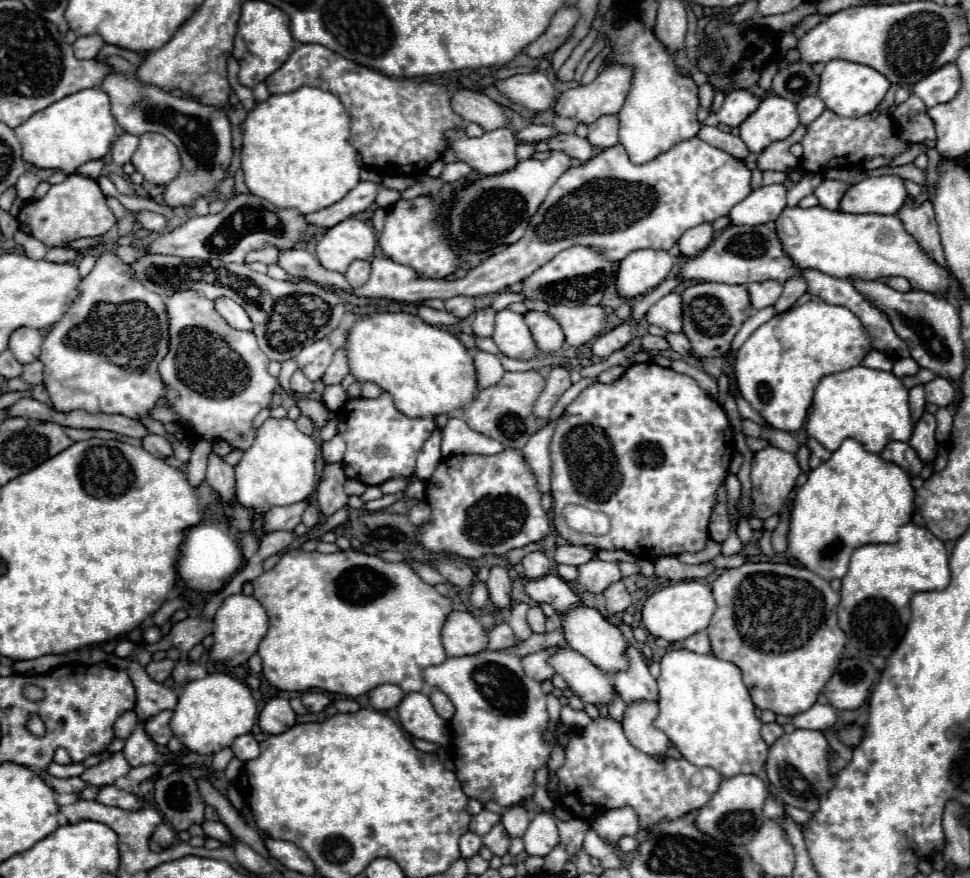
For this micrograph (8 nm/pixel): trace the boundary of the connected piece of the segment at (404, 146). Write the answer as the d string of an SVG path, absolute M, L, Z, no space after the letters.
M299 45L285 65L277 69L273 75L265 79L265 85L269 93L291 93L297 91L299 87L323 87L325 91L331 91L337 95L347 109L351 117L351 145L361 153L363 163L371 169L379 169L385 173L397 173L397 175L421 175L427 171L427 167L441 159L445 151L443 143L443 131L449 129L449 125L463 125L463 119L453 113L449 105L449 95L455 87L461 83L451 83L445 87L433 85L429 81L415 81L415 79L395 79L387 77L379 71L373 71L369 67L357 65L353 61L343 59L341 55L325 49L323 45Z

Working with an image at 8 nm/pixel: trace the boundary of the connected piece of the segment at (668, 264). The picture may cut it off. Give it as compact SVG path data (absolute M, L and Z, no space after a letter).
M641 249L627 255L615 275L615 291L621 299L633 299L655 289L661 281L667 279L673 265L677 263L667 251Z

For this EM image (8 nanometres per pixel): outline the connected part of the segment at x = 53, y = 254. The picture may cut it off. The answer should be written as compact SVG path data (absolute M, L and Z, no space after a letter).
M71 247L49 249L45 255L45 261L51 261L51 263L73 263L75 259L77 259L77 251Z

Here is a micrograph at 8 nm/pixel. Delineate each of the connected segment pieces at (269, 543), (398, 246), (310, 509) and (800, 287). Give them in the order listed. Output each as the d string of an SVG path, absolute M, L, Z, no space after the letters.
M273 531L273 533L263 535L263 537L259 539L257 555L263 557L263 559L267 559L267 557L271 557L271 555L275 555L275 553L281 553L281 551L285 551L287 547L291 547L293 541L295 541L295 537L293 537L291 531Z
M417 197L411 201L399 199L393 207L389 207L385 229L379 235L379 245L383 253L397 263L415 267L423 277L429 279L445 279L453 275L457 269L457 253L437 225L439 211L441 203L431 201L429 197Z
M307 505L307 509L303 511L303 523L305 523L305 527L311 529L311 527L315 527L319 521L321 521L321 513L317 511L317 507Z
M799 277L789 279L789 281L785 283L785 287L783 287L781 297L779 297L777 303L773 305L775 313L779 315L779 313L785 313L787 309L791 309L791 307L797 303L797 299L805 293L805 289L807 289L807 285L805 285L805 281L801 281Z

